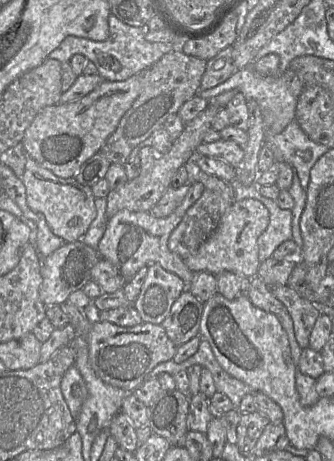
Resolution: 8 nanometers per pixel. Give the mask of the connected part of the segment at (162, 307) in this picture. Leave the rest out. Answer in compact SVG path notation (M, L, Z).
M158 263L147 267L146 279L133 305L143 322L162 324L187 284Z

